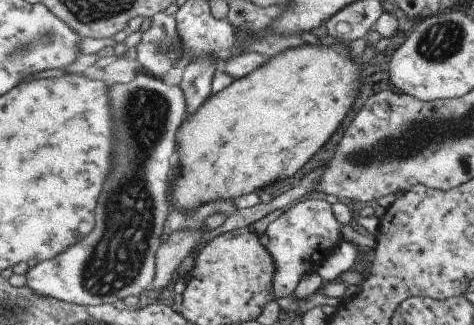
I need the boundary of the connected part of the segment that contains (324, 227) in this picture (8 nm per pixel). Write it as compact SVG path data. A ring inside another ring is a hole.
M307 199L307 201L297 201L295 205L291 205L289 209L285 209L285 213L273 221L267 227L267 237L269 237L269 251L277 261L277 275L275 275L275 295L277 299L289 297L293 295L293 291L297 289L299 281L303 279L303 275L307 273L317 273L319 267L331 257L335 255L335 233L341 231L341 225L335 219L333 207L327 201L321 199Z

